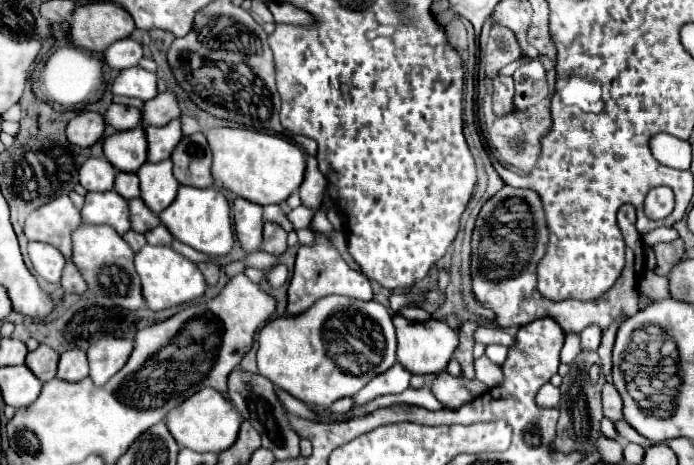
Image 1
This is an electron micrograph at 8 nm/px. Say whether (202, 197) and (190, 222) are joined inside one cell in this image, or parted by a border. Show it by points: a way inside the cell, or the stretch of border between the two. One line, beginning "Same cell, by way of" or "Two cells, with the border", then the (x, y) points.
Same cell, by way of (197, 210)

